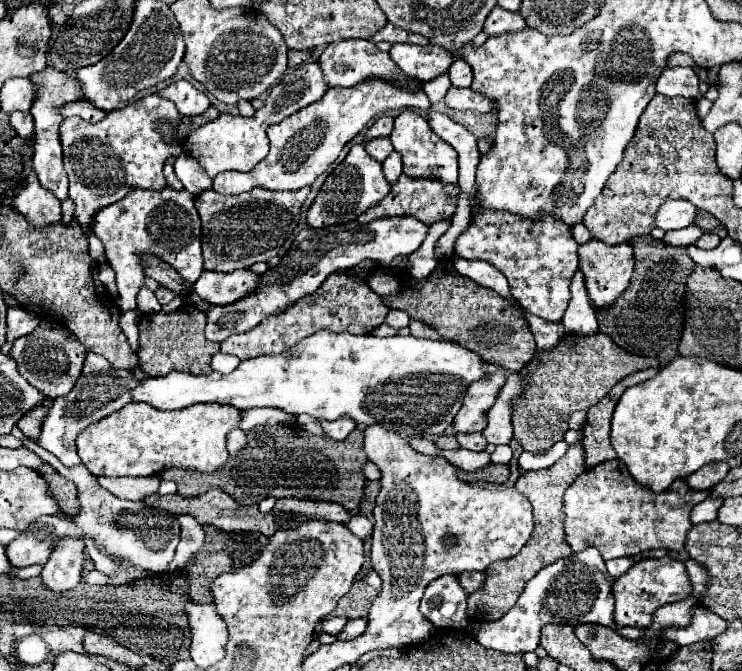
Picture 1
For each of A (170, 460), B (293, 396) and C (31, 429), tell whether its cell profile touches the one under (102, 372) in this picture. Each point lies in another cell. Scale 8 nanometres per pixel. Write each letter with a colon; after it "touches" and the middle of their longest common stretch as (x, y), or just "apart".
A: touches (94, 422)
B: touches (134, 389)
C: touches (42, 422)

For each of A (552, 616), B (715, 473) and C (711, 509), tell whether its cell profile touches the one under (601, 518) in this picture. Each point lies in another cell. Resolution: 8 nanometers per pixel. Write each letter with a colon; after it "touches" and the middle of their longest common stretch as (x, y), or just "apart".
A: touches (595, 548)
B: touches (695, 489)
C: touches (694, 506)

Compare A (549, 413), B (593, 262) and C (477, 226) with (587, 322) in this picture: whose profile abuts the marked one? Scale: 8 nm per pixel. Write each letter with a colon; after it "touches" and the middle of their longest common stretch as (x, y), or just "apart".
A: touches (581, 335)
B: touches (586, 290)
C: touches (570, 295)

